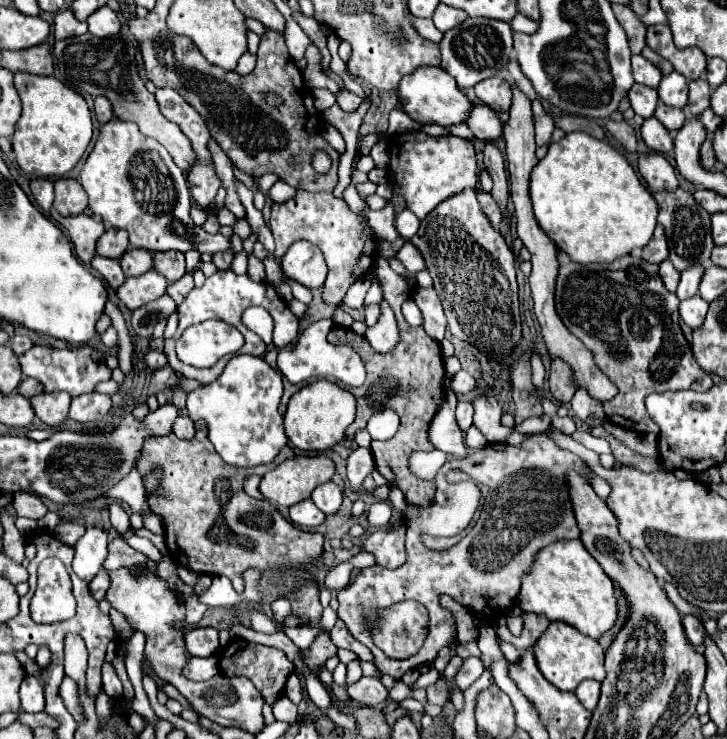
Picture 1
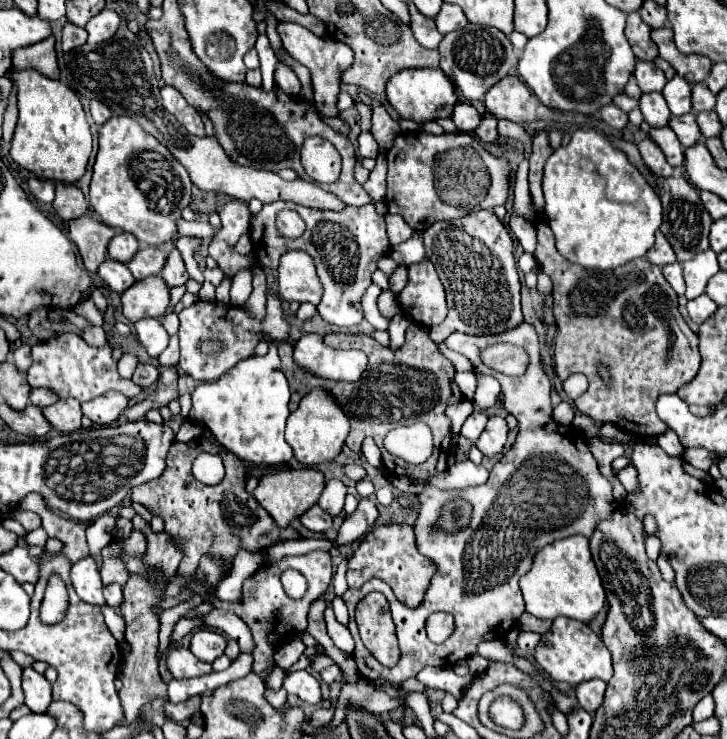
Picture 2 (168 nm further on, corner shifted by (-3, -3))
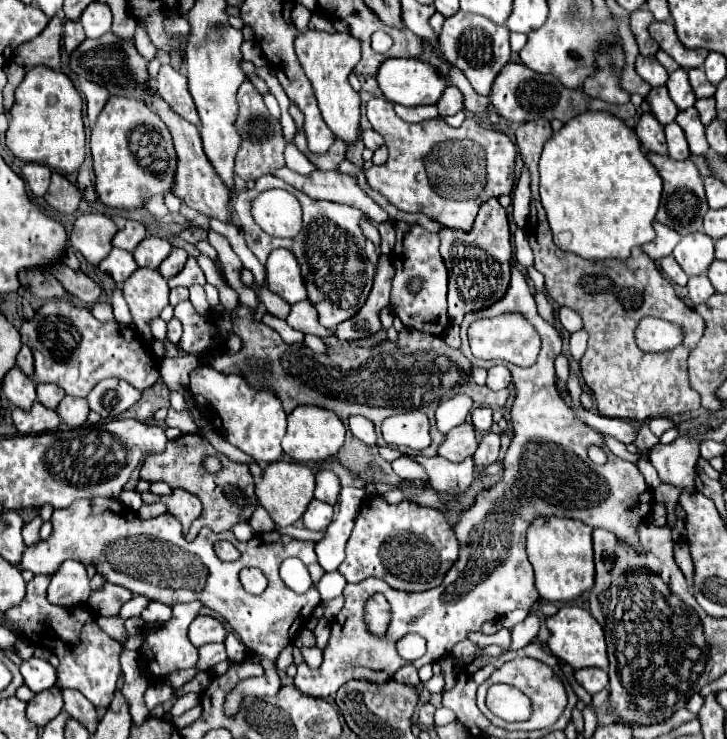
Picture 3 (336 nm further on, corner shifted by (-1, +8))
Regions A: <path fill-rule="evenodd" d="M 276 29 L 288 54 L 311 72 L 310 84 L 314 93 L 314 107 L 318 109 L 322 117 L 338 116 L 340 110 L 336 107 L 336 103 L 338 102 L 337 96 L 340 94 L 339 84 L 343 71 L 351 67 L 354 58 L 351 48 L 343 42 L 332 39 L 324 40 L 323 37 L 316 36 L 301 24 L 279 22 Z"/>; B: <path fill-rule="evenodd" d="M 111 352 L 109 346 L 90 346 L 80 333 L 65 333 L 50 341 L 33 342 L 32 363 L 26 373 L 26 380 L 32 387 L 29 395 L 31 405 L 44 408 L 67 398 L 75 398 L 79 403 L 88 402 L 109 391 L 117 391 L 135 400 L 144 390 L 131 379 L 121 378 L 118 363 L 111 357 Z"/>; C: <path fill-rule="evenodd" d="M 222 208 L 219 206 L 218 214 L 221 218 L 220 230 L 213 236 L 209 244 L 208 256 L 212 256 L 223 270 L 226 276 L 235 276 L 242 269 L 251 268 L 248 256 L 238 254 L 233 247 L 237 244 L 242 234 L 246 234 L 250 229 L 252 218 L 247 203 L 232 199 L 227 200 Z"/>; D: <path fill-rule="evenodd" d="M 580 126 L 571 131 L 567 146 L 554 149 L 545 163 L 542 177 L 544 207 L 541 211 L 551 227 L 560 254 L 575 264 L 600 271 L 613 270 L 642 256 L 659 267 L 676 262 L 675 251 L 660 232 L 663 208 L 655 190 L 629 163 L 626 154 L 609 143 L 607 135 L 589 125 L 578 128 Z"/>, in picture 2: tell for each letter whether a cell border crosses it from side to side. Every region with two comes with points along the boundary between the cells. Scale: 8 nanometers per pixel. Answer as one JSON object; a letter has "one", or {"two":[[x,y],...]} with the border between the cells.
{"A":"one","B":{"two":[[32,388],[37,386],[48,387],[59,398]]},"C":"one","D":{"two":[[659,231],[654,234],[654,242],[645,252],[646,255]]}}

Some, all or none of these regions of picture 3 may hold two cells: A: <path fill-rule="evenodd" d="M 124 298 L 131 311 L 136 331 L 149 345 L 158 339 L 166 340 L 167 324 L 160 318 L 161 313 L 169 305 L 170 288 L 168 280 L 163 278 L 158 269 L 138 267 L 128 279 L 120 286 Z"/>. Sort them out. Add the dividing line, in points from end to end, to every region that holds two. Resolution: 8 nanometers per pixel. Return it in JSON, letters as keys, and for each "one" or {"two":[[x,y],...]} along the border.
{"A":{"two":[[159,318],[155,318],[149,323],[153,340]]}}

